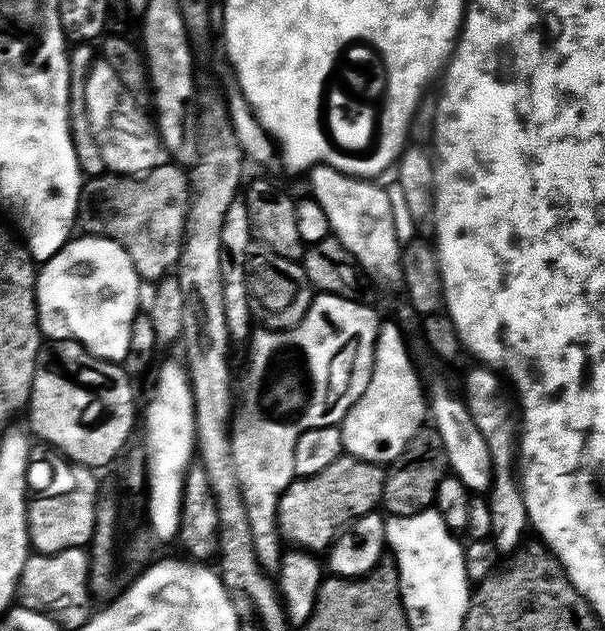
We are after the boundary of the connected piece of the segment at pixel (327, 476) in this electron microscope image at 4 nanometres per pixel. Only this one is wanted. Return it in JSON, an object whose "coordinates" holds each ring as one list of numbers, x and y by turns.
{"coordinates":[[350,457,339,458,316,476,296,478,289,487,291,495,284,494,279,503,279,531,291,535,292,548,330,552,343,532,382,504,386,480,387,471,380,464]]}

